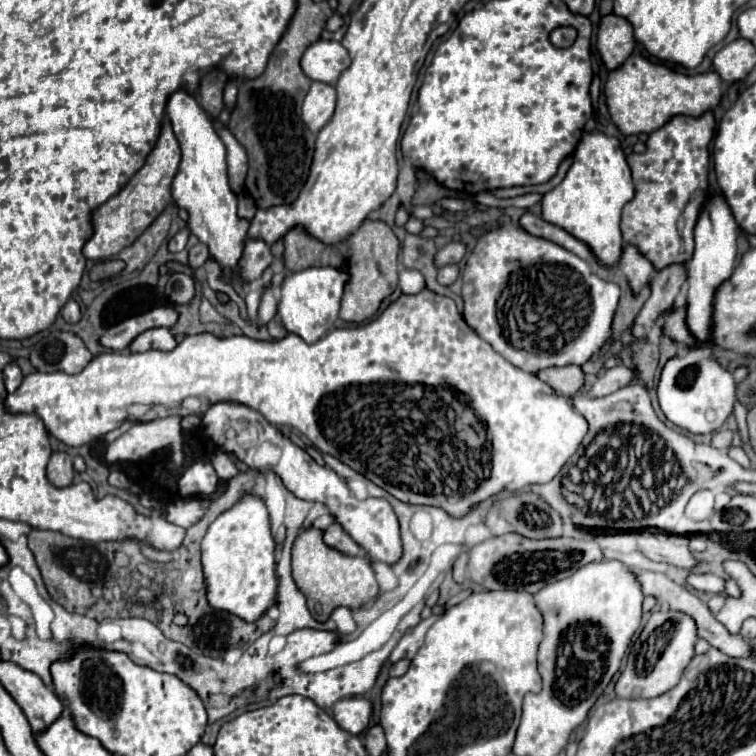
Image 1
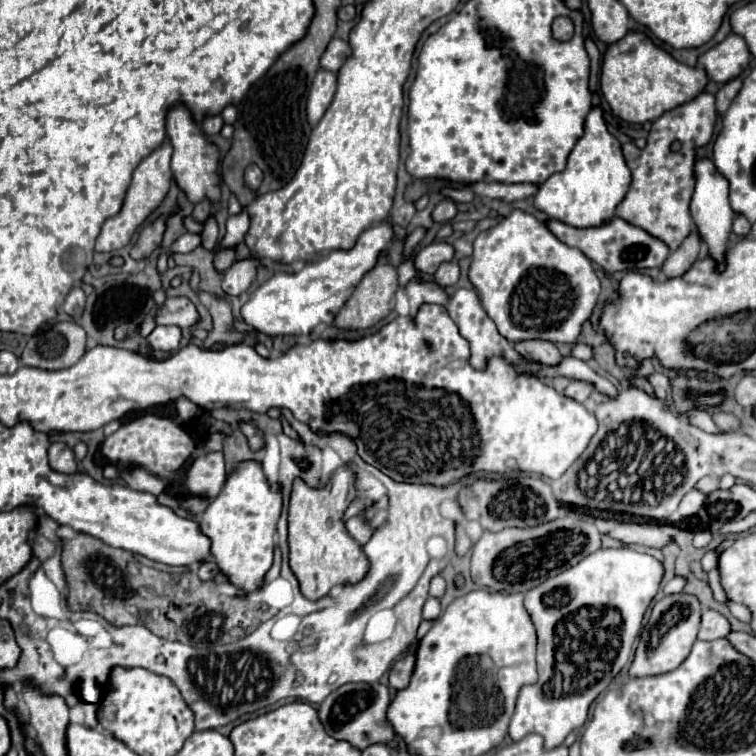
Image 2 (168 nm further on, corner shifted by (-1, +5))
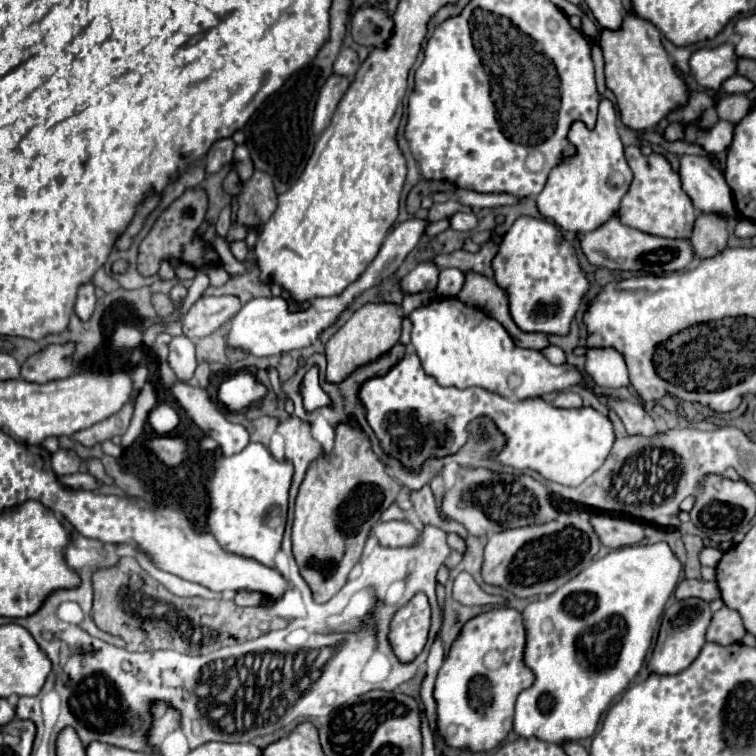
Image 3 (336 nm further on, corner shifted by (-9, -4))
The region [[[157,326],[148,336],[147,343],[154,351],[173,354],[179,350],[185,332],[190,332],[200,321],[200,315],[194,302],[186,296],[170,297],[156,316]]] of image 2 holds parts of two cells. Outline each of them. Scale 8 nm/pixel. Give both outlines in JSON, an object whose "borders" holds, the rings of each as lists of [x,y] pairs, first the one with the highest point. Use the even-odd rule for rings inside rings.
{"borders":[[[[170,297],[164,300],[164,304],[157,313],[156,321],[157,325],[174,325],[185,332],[190,332],[200,321],[200,315],[194,302],[188,297]]],[[[157,325],[148,336],[147,343],[154,351],[162,351],[171,355],[182,347],[183,336],[185,336],[185,331],[180,327]]]]}

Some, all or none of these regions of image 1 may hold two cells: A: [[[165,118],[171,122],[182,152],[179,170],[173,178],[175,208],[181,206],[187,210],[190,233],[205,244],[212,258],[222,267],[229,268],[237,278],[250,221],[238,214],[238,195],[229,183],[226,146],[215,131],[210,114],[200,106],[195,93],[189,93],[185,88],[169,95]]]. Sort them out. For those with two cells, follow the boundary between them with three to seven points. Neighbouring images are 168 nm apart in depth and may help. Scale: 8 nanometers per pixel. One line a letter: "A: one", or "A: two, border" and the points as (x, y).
A: one

